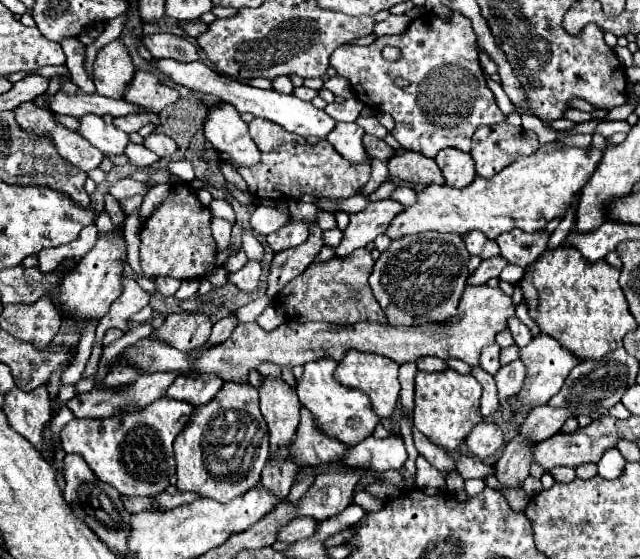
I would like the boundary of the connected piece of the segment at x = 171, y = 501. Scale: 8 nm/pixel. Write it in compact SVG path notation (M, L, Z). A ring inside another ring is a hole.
M164 491L164 493L160 493L160 495L154 497L154 499L160 503L162 509L172 509L172 507L176 507L176 505L192 503L192 501L196 501L196 499L202 499L202 495L198 495L198 493L176 493L176 495L170 495L168 491Z

